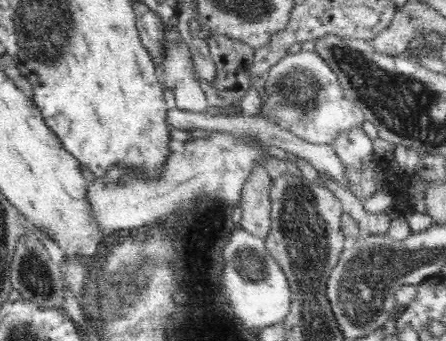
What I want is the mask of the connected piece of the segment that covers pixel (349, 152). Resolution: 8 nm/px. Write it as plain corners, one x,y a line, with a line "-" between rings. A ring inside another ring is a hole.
354,126
339,133
332,144
340,161
345,166
358,169
365,168
373,159
372,141
362,126

